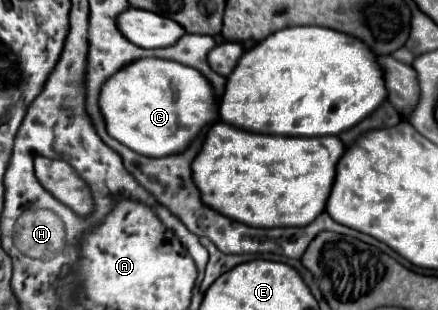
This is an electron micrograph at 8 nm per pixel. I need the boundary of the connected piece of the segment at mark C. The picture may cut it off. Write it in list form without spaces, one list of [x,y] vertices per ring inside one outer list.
[[[156,57],[132,61],[110,75],[100,89],[98,103],[106,131],[122,145],[148,157],[184,151],[204,125],[218,121],[218,103],[210,83],[192,67]]]

